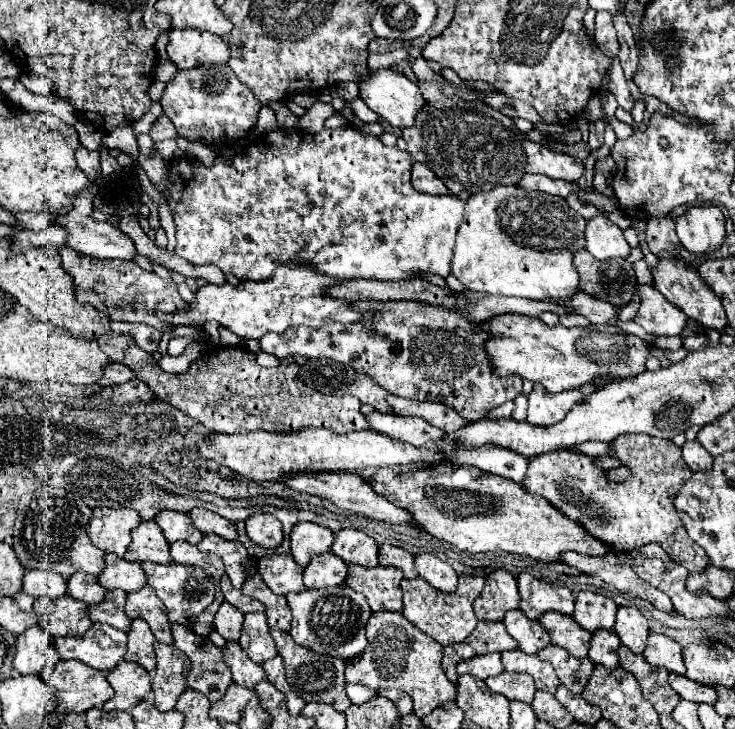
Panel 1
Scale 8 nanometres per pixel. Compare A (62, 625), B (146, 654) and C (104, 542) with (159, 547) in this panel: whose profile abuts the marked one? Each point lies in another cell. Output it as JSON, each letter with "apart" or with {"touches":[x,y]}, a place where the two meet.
{"A":"apart","B":"apart","C":{"touches":[131,538]}}

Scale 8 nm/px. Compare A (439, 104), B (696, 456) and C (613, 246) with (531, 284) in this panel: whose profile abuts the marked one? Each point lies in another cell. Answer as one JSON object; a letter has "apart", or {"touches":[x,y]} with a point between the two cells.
{"A":{"touches":[494,187]},"B":"apart","C":{"touches":[583,234]}}

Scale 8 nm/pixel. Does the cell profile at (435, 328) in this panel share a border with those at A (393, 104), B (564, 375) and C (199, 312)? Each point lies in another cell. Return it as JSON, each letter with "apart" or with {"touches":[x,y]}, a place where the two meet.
{"A":"apart","B":{"touches":[486,356]},"C":{"touches":[338,322]}}

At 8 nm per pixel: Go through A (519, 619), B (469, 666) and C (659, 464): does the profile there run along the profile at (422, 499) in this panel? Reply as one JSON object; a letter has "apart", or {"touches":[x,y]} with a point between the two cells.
{"A":"apart","B":"apart","C":{"touches":[566,516]}}

